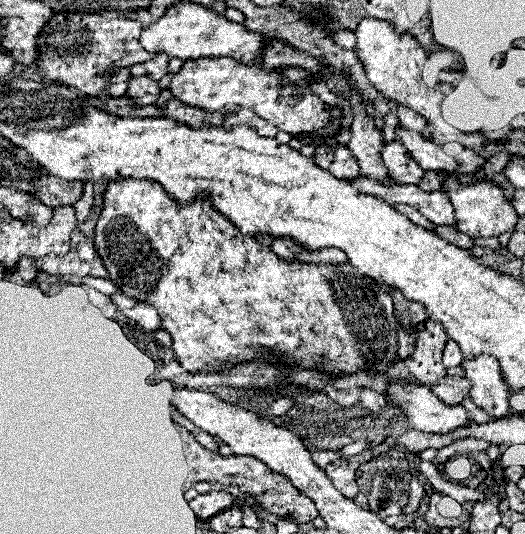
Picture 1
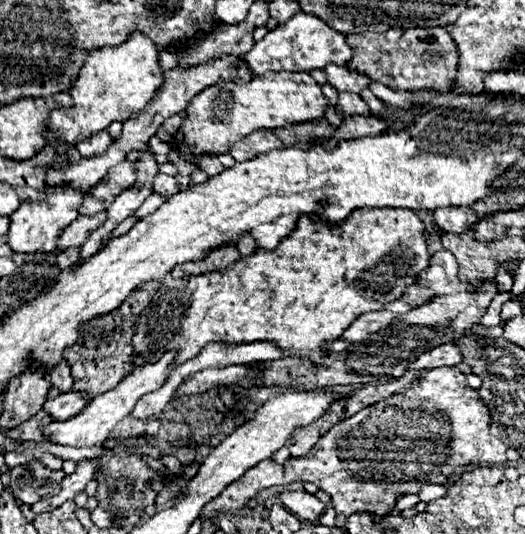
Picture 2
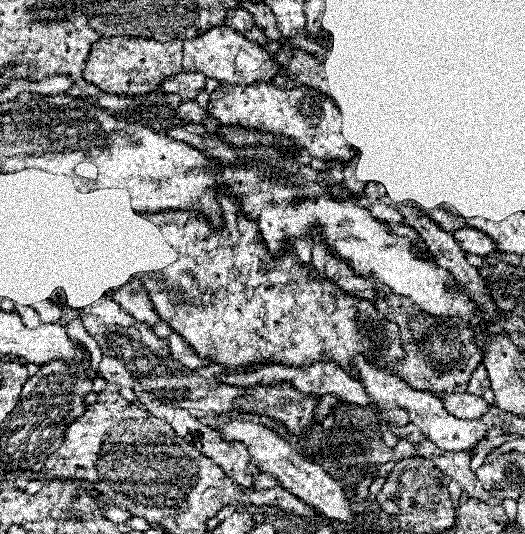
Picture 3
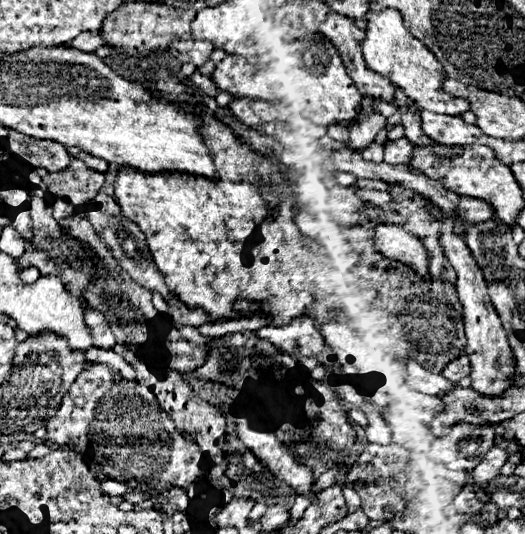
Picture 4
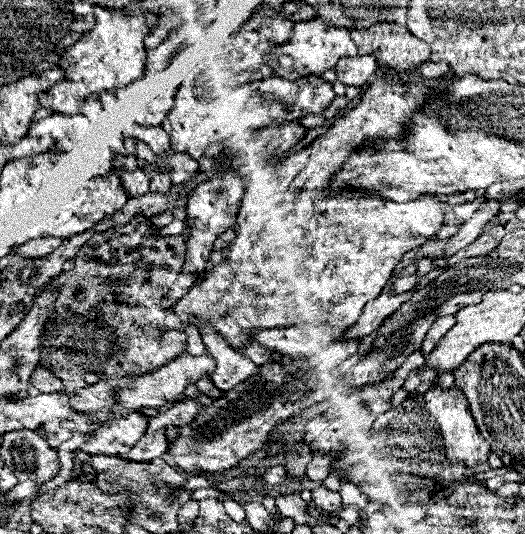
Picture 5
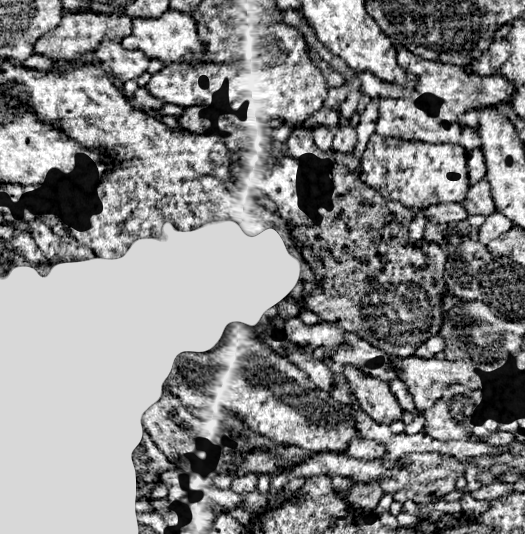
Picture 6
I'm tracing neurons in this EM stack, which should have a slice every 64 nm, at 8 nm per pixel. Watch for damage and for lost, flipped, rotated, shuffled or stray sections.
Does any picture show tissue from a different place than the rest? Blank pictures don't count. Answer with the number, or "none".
none

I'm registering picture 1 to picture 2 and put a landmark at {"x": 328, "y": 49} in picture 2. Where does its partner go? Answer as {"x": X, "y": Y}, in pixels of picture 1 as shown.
{"x": 160, "y": 35}

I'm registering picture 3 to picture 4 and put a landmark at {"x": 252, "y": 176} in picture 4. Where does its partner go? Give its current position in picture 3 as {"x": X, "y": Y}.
{"x": 246, "y": 196}

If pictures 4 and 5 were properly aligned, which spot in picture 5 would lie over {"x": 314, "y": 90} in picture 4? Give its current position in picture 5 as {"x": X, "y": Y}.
{"x": 209, "y": 127}

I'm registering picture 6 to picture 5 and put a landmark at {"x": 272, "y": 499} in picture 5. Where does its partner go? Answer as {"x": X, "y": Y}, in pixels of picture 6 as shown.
{"x": 256, "y": 490}

